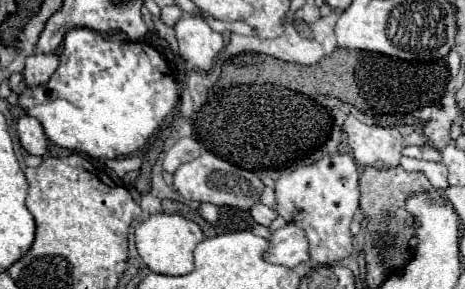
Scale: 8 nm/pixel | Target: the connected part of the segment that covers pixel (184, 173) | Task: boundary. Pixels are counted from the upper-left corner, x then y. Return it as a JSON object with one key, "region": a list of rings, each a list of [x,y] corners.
{"region":[[[209,152],[181,164],[173,174],[173,186],[185,200],[211,202],[217,206],[235,206],[243,210],[249,210],[259,200],[259,194],[263,190],[261,180],[253,172],[233,166]]]}

